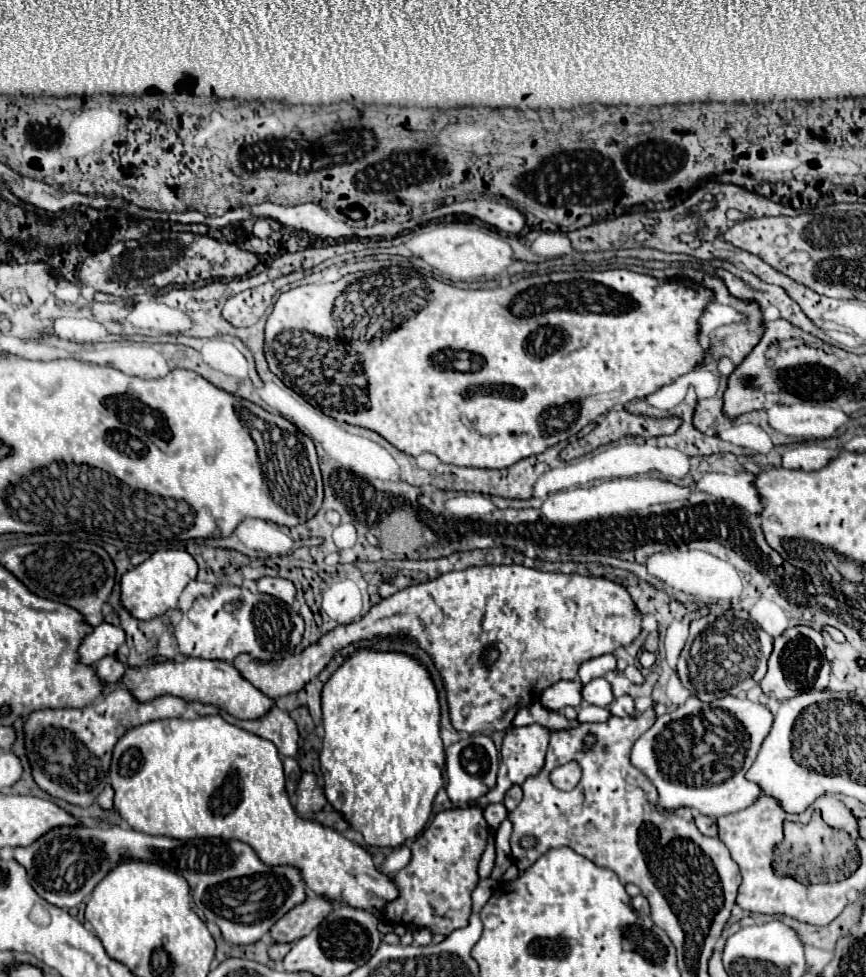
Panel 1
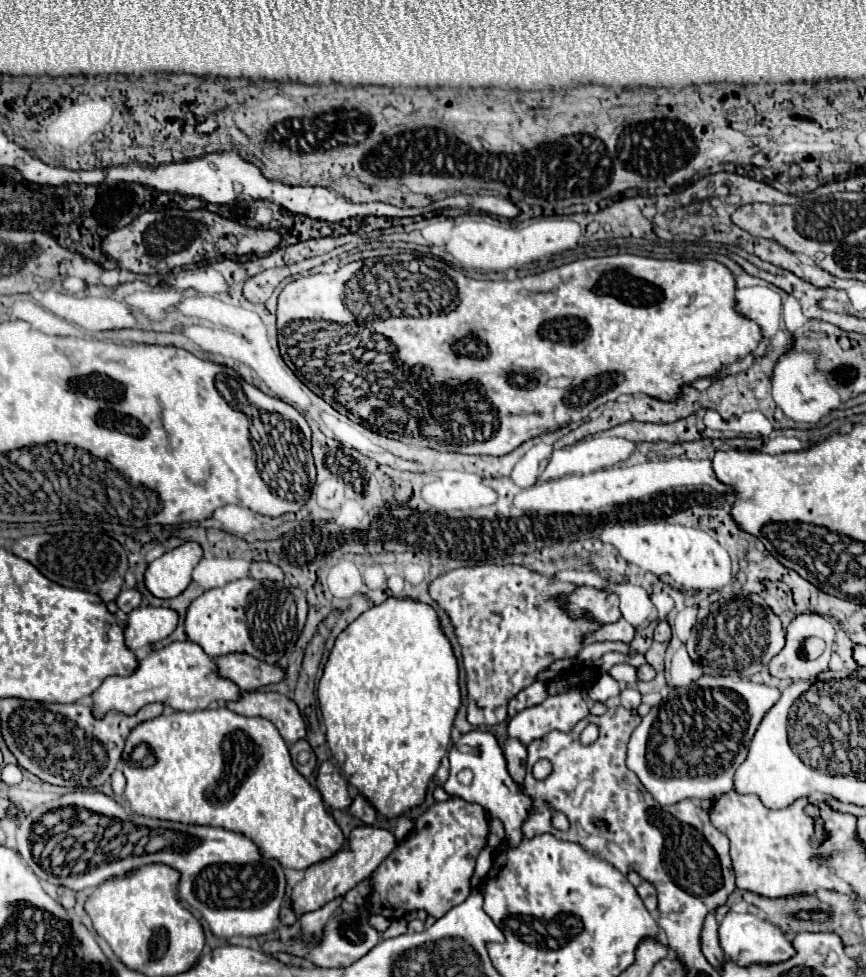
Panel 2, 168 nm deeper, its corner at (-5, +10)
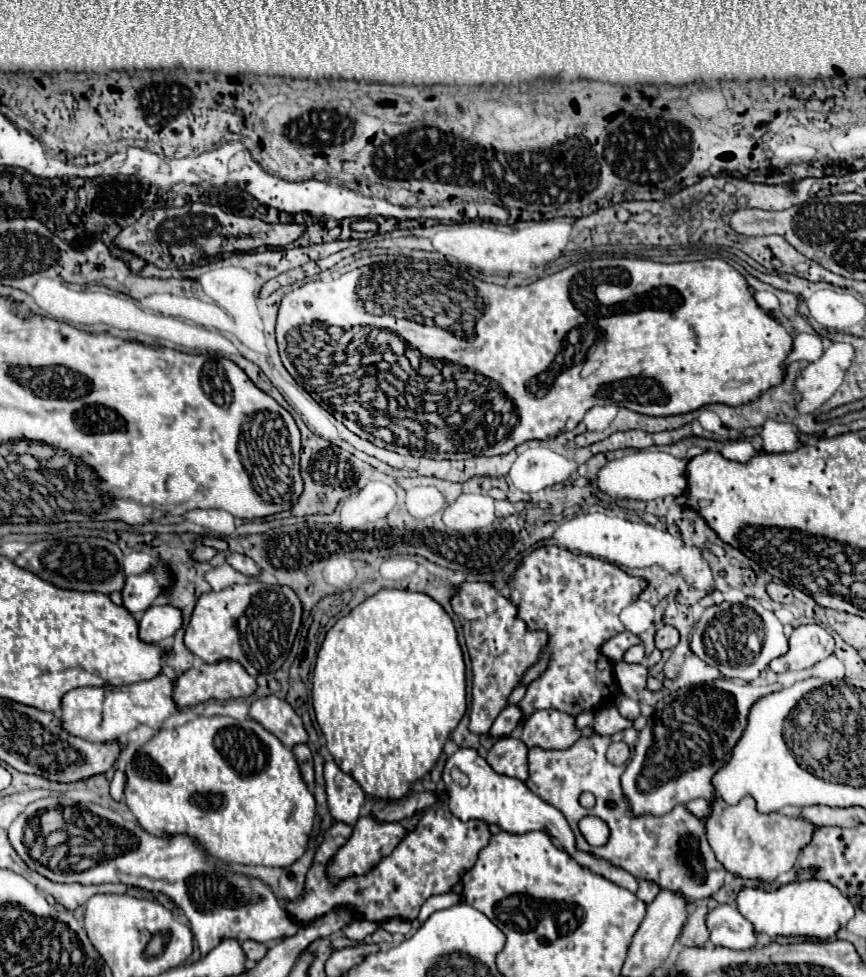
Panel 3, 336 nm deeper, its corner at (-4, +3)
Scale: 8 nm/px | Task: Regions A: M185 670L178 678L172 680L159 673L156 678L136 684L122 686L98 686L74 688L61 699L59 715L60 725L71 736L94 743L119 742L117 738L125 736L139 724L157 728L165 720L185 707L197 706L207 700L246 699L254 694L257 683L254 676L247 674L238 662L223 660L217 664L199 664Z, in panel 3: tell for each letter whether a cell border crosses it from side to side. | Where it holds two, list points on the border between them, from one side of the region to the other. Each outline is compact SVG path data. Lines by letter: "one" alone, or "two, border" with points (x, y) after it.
A: two, border (174, 680), (171, 697), (179, 709)

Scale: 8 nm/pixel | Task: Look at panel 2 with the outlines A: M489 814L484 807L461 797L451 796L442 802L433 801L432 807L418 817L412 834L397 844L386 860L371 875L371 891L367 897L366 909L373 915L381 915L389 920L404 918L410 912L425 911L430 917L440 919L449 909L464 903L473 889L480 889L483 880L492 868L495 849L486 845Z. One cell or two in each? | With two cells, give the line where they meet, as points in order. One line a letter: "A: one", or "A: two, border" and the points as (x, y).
A: two, border (485, 844), (476, 857), (473, 874), (470, 879), (470, 884), (474, 888)

